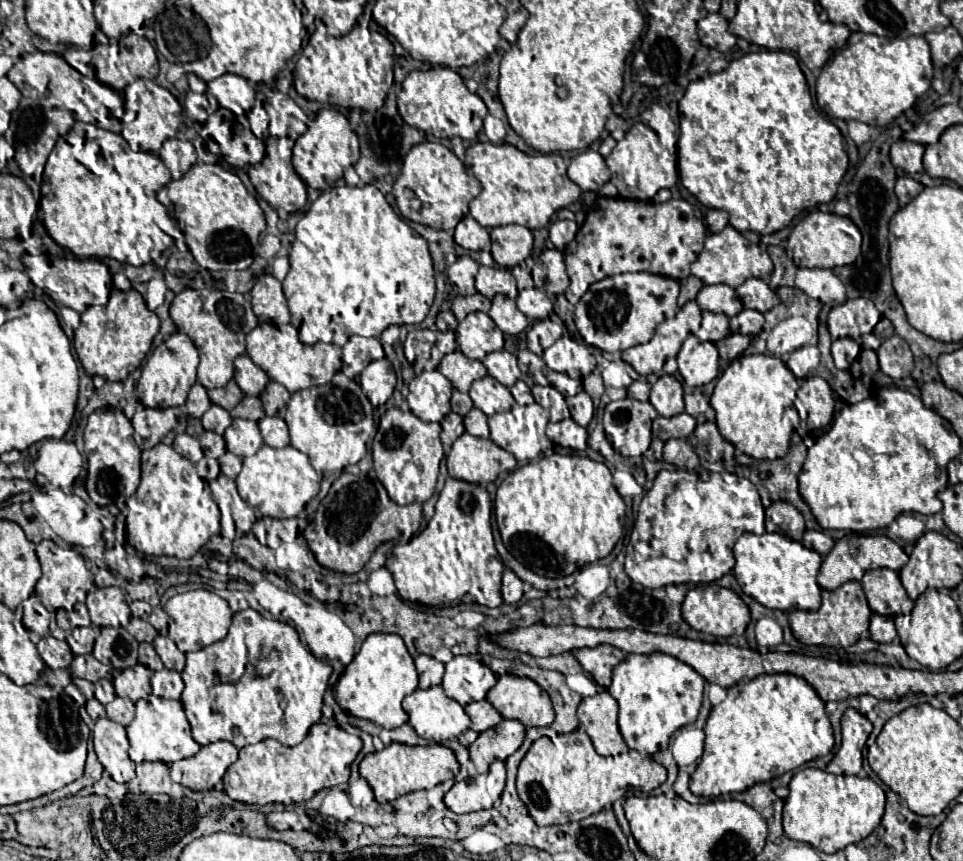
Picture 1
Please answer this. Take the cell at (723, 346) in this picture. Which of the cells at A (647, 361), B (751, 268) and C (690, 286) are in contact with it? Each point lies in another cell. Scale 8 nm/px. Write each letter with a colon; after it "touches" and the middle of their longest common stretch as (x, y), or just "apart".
A: apart
B: apart
C: apart

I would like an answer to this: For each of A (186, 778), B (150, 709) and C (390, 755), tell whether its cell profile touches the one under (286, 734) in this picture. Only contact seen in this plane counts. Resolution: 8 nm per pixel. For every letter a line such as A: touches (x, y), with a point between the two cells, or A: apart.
A: touches (222, 740)
B: touches (189, 724)
C: apart

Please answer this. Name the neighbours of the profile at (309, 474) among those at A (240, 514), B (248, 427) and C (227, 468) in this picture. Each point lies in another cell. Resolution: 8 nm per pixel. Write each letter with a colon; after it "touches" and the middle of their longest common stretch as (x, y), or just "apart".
A: touches (245, 499)
B: touches (255, 452)
C: touches (240, 469)

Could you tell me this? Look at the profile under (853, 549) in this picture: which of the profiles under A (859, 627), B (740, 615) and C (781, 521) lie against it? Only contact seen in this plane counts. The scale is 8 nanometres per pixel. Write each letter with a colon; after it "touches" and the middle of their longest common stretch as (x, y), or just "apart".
A: touches (840, 585)
B: apart
C: apart

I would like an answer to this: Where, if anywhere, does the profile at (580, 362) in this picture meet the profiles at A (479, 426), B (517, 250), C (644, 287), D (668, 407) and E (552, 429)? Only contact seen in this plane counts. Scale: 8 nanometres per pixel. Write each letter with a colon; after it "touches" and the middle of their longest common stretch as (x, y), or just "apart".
A: apart
B: apart
C: touches (588, 345)
D: apart
E: apart

